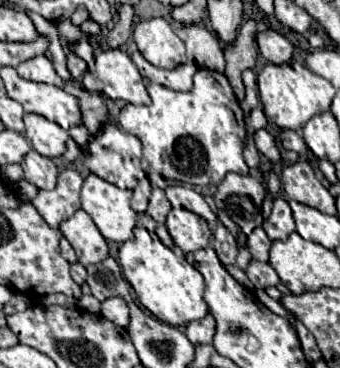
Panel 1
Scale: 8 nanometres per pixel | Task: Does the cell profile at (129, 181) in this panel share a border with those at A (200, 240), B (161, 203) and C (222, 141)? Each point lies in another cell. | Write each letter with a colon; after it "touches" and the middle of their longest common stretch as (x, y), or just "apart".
A: apart
B: apart
C: touches (132, 135)

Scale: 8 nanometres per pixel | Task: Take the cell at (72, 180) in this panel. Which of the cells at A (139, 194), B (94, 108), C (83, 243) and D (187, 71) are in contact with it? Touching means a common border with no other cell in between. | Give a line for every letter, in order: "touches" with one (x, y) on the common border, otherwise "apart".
A: apart
B: apart
C: touches (68, 218)
D: apart

